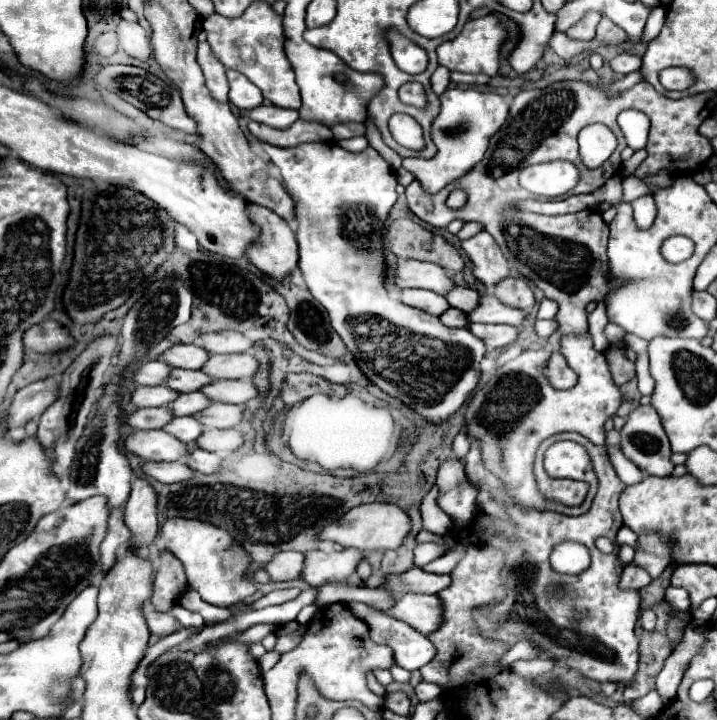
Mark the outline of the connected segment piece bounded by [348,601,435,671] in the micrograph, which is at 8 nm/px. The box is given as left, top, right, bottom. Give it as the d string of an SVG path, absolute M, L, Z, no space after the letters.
M357 601L348 603L348 607L356 617L369 625L371 641L391 647L399 667L415 671L435 657L433 643L407 623L387 617L387 613L369 609L366 604Z

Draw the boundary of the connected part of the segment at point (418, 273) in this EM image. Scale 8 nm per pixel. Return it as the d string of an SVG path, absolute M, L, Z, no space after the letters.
M397 259L391 277L393 277L393 283L401 289L417 287L417 289L429 289L441 295L445 295L455 285L443 267L435 263L415 261L415 259Z

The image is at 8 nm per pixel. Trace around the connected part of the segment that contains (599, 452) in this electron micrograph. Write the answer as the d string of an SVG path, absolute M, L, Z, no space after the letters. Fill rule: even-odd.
M611 431L605 447L595 447L593 443L589 443L581 435L577 435L577 441L581 441L581 445L587 449L589 457L593 457L593 469L599 475L599 489L597 489L597 495L593 499L593 509L589 509L587 513L583 513L579 517L571 517L571 515L561 515L561 513L555 513L555 511L537 511L537 509L527 509L523 505L515 505L515 501L511 501L507 497L507 491L503 489L503 483L499 481L499 477L495 477L483 465L481 441L471 439L471 449L465 457L465 461L467 461L465 463L467 481L471 481L471 485L477 487L479 491L487 491L493 501L501 503L505 507L507 515L509 515L509 521L503 521L503 519L497 519L497 517L491 515L489 525L479 531L479 521L473 519L467 525L461 525L461 527L455 525L453 535L457 537L457 541L463 541L463 543L495 547L495 549L503 551L505 559L507 559L507 563L503 567L503 581L505 581L505 587L507 587L507 597L503 601L483 605L479 609L475 609L475 613L473 613L473 621L475 621L475 625L477 625L477 629L483 637L503 641L509 647L513 647L519 641L531 641L537 649L549 653L551 659L565 661L567 667L577 669L587 679L593 679L593 681L599 681L599 683L601 681L629 683L633 679L635 671L637 671L637 661L639 661L639 641L637 641L637 635L633 633L633 629L635 629L635 623L639 619L641 597L639 597L639 589L619 589L621 571L623 571L623 563L619 559L619 549L615 549L613 553L601 553L595 545L595 541L599 537L614 540L621 523L623 523L619 511L619 491L623 491L625 485L615 477L615 471L611 467L609 455L607 455L609 445L619 447L619 433ZM565 539L583 543L591 553L589 569L585 569L579 575L561 575L561 573L555 573L549 567L549 553L551 553L553 545L557 545Z

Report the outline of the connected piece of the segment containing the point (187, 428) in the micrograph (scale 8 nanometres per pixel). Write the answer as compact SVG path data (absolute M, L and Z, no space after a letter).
M175 415L175 421L171 425L165 425L167 433L173 433L173 437L179 437L179 441L195 441L203 433L203 425L197 423L193 417Z

